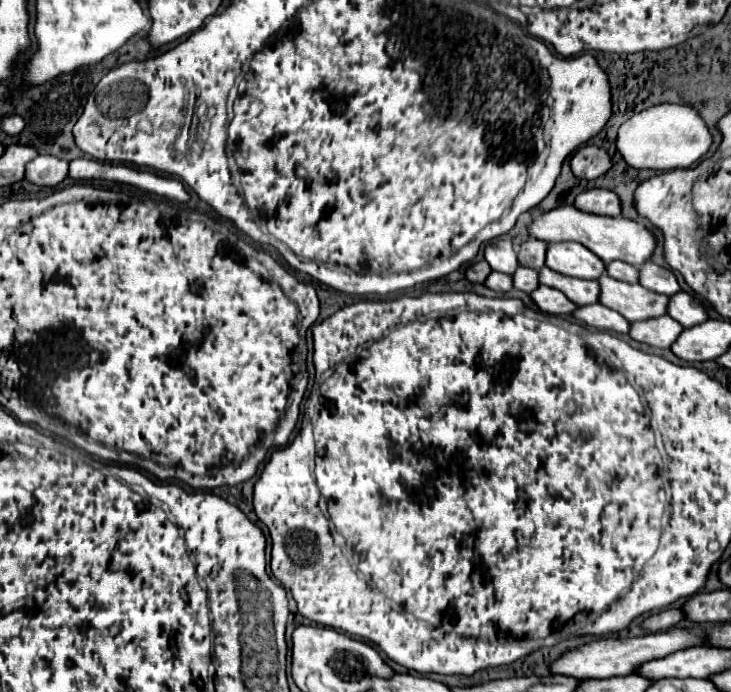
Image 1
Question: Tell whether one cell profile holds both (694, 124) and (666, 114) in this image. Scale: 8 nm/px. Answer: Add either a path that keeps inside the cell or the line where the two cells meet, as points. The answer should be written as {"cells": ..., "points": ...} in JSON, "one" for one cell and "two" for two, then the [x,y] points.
{"cells":"one","points":[[680,121]]}

